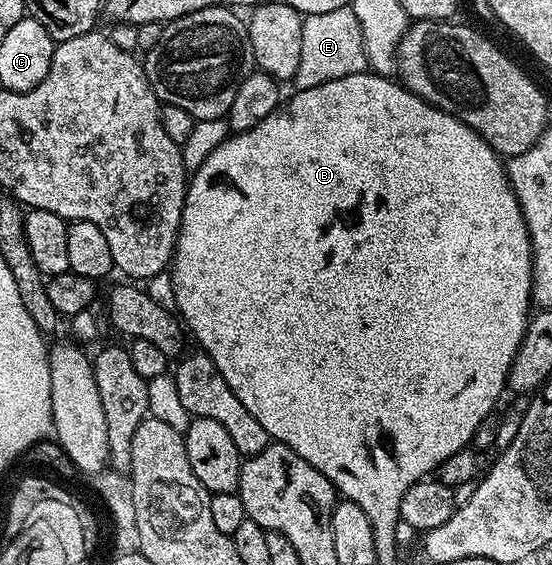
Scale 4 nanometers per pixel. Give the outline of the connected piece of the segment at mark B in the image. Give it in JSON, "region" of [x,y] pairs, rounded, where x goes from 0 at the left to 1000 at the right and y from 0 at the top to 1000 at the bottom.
{"region":[[[667,124],[632,131],[625,138],[611,138],[603,145],[589,145],[582,152],[567,152],[560,159],[540,159],[533,168],[522,177],[518,172],[498,198],[487,202],[487,209],[466,216],[462,227],[415,239],[379,273],[355,304],[344,306],[339,349],[332,359],[332,377],[328,379],[324,419],[317,430],[317,450],[310,455],[306,469],[317,522],[315,543],[335,575],[337,586],[344,593],[346,588],[353,593],[353,602],[361,607],[355,611],[389,642],[393,655],[400,655],[400,669],[408,669],[408,676],[415,676],[415,690],[422,690],[422,697],[429,697],[429,706],[444,719],[444,726],[451,726],[451,733],[458,733],[458,740],[466,740],[466,747],[473,747],[473,754],[480,754],[493,781],[524,789],[538,804],[545,804],[545,811],[553,811],[553,818],[560,818],[560,825],[582,832],[582,839],[589,839],[589,846],[596,846],[596,853],[620,883],[647,888],[647,896],[654,896],[654,903],[661,903],[661,910],[679,931],[681,966],[717,963],[719,956],[701,956],[701,927],[710,927],[717,936],[725,933],[723,904],[726,903],[726,881],[734,881],[734,867],[741,867],[741,860],[748,860],[757,850],[775,848],[821,804],[841,798],[855,784],[859,765],[879,745],[880,736],[899,727],[897,713],[902,712],[911,687],[915,694],[920,685],[926,651],[933,644],[933,630],[940,625],[947,598],[955,593],[958,561],[966,552],[962,416],[955,405],[940,354],[933,347],[933,338],[926,335],[918,299],[904,271],[891,265],[855,227],[842,223],[842,216],[821,209],[821,202],[799,195],[788,184],[770,181],[761,170],[732,156],[728,147]]]}

